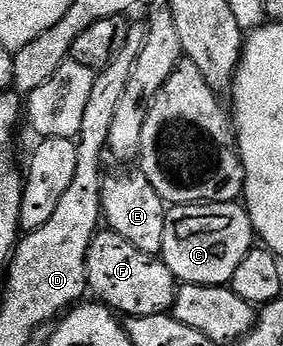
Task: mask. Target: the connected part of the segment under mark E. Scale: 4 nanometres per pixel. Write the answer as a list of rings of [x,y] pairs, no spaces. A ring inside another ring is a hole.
[[[137,170],[122,171],[119,175],[107,174],[102,181],[102,214],[104,223],[115,231],[128,245],[136,245],[140,253],[161,256],[164,245],[164,225],[168,204],[152,189],[148,177]]]

